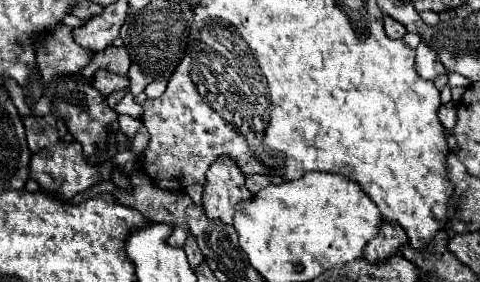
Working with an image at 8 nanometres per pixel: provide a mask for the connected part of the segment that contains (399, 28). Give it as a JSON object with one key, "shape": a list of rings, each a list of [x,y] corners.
{"shape":[[[384,17],[384,29],[386,29],[386,35],[388,35],[390,39],[400,39],[400,37],[404,37],[404,33],[406,33],[406,27],[404,27],[402,23],[394,21],[392,17]]]}

